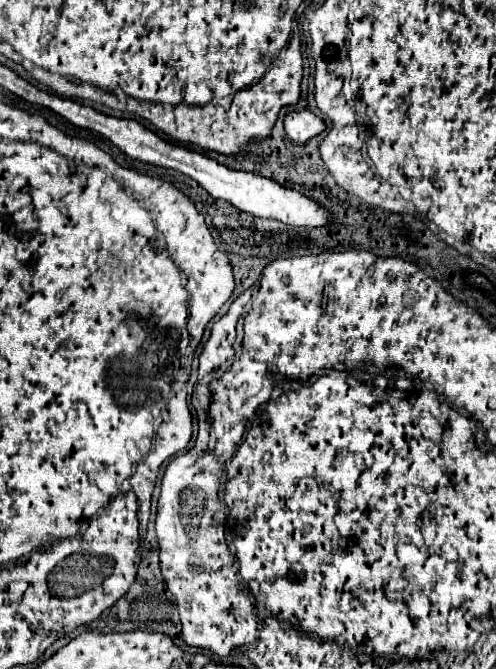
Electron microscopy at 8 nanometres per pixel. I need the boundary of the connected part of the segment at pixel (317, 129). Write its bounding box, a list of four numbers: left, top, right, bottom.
[284,110,326,144]

